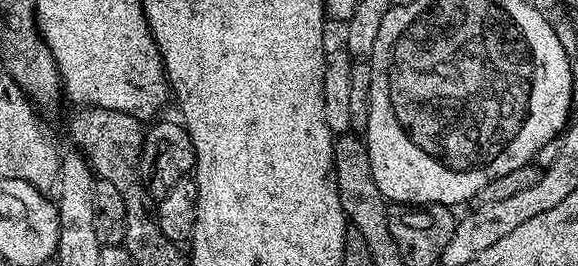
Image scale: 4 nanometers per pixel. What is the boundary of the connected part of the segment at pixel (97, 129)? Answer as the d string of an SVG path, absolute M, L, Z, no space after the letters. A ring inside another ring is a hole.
M90 107L80 109L76 116L68 123L68 135L77 143L79 150L85 159L92 164L92 170L103 182L114 185L124 195L125 200L132 201L136 195L136 175L138 179L138 164L140 152L144 149L144 137L146 127L139 119L135 119L130 113L122 113L114 109L102 109Z

